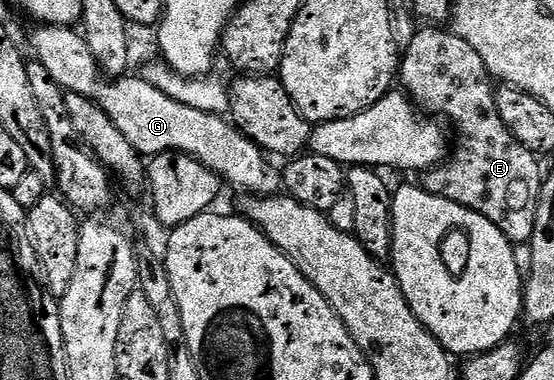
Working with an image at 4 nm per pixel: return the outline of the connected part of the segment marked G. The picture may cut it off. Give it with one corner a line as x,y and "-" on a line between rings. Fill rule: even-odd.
39,24
31,32
31,48
35,51
34,59
39,61
41,66
45,66
49,78
56,83
56,86
61,88
64,93
81,94
99,104
101,110
105,110
105,114
109,114
109,118
113,118
113,122
125,134
125,138
129,138
129,142
133,142
133,146
141,156
150,158
150,156
159,156
162,152
192,156
194,160
200,160
210,172
214,172
226,183
228,180
233,187
244,188
247,192
256,192
259,196
273,195
272,197
274,197
282,189
282,171
278,167
275,169
270,164
272,161
269,159
268,153
257,147
248,136
243,135
230,119
214,116
205,110
193,110
193,106
181,106
181,102
173,102
173,98
169,98
169,94
161,94
161,90
157,90
157,86
149,86
149,82
139,74
105,78
105,72
100,67
86,35
82,31
62,24

